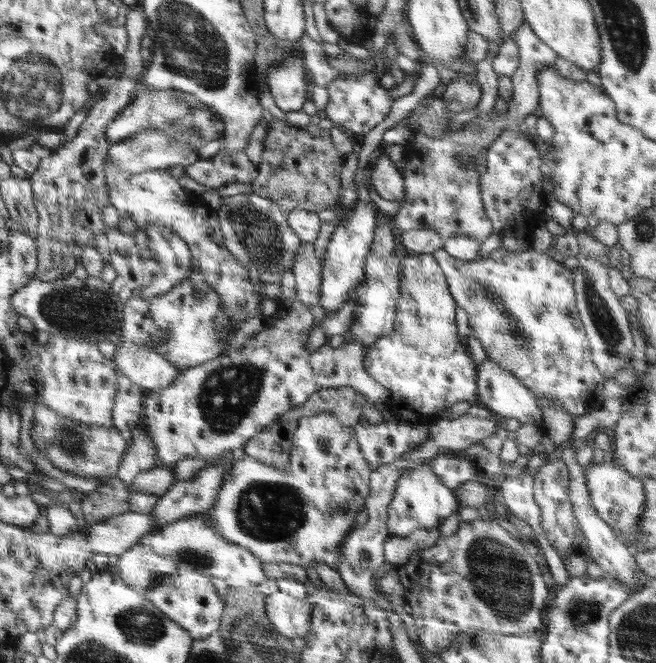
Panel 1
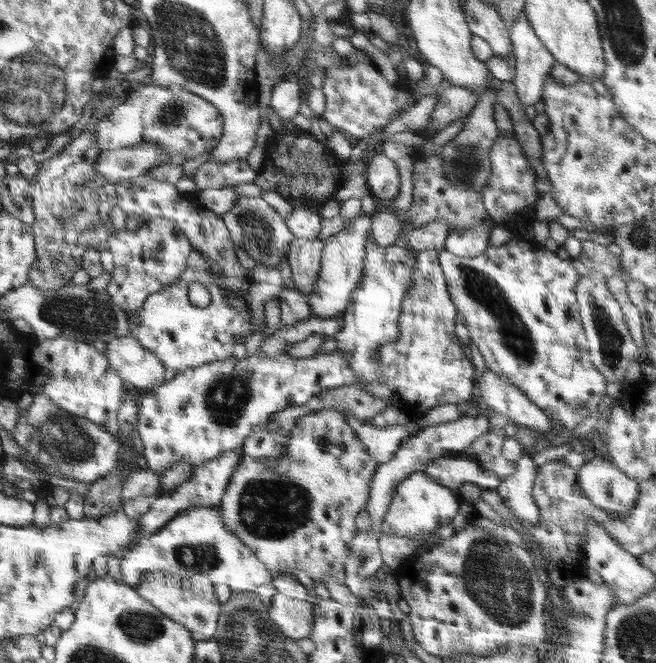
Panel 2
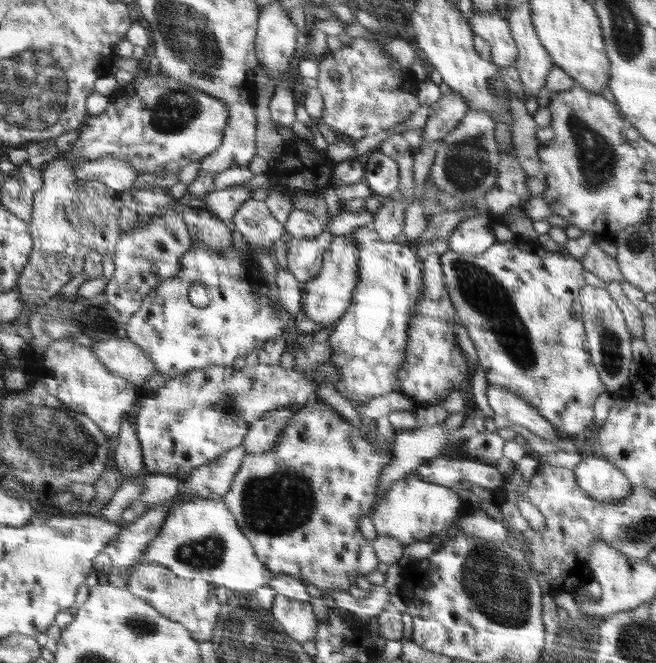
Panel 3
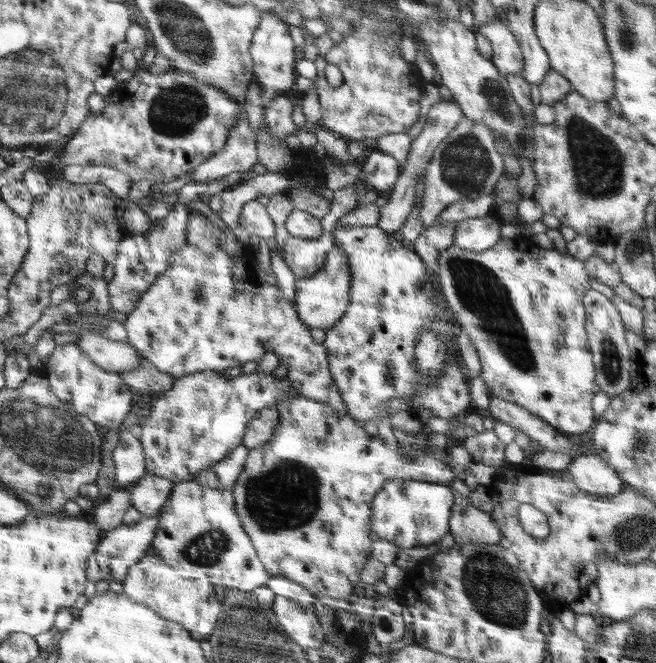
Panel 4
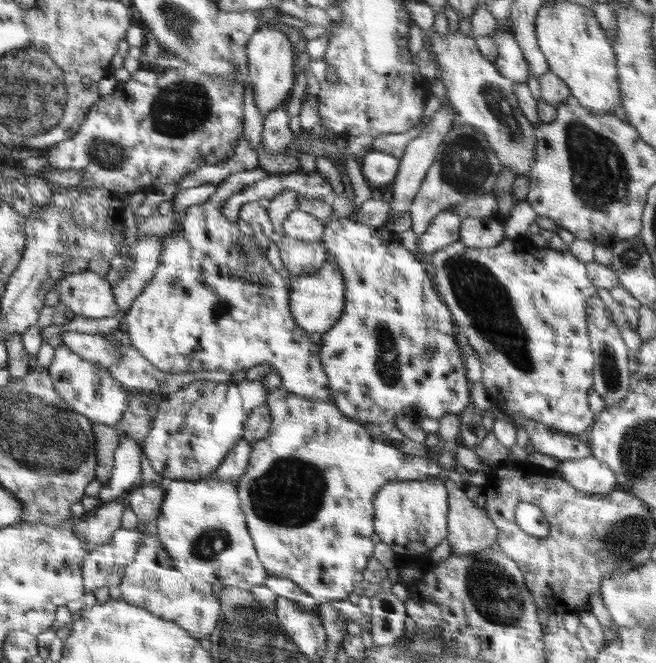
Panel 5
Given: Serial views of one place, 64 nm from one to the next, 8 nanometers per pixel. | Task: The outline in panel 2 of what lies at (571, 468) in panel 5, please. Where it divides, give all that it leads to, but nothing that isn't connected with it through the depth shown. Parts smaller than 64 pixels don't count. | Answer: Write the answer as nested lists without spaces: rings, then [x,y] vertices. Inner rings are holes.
[[[598,456],[577,469],[577,484],[598,508],[615,517],[623,517],[633,507],[639,491],[638,482]]]

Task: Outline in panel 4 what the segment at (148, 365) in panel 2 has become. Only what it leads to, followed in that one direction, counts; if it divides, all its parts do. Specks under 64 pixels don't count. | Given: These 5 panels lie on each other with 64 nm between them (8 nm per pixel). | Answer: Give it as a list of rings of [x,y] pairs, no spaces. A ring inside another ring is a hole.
[[[83,332],[75,343],[82,353],[104,370],[133,371],[140,365],[140,353],[129,341],[115,341],[96,332]]]

